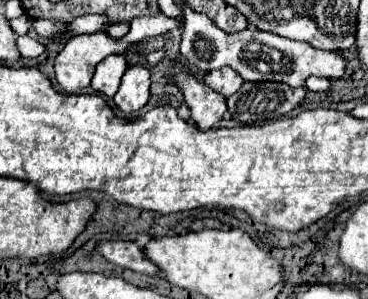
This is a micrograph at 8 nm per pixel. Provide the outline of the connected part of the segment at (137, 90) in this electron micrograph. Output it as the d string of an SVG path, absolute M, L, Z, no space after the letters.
M129 67L123 75L121 87L113 97L117 107L125 113L141 109L149 101L149 81L151 73L147 67Z

